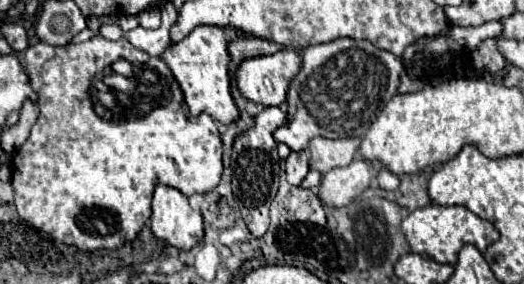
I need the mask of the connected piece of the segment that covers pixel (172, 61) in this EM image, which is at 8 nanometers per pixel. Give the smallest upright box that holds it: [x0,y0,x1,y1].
[161,26,239,124]

